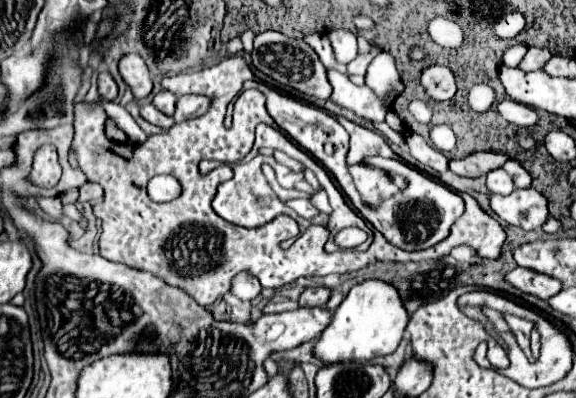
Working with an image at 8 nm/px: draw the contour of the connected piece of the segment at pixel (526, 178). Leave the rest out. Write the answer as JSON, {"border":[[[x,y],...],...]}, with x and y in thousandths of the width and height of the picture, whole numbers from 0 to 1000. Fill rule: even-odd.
{"border":[[[882,399],[878,405],[878,415],[872,420],[878,435],[885,435],[885,445],[892,450],[892,465],[896,470],[920,470],[920,455],[924,455],[924,445],[920,445],[920,435],[899,410],[899,405],[889,405],[889,399]]]}

